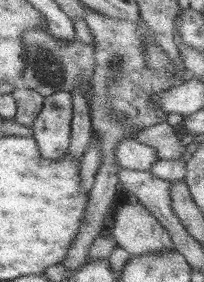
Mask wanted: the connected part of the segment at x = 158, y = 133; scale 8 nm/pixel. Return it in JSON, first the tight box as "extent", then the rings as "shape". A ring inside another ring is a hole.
{"extent":[136,122,186,161],"shape":[[[167,122],[138,130],[136,140],[155,149],[158,159],[177,161],[186,153],[185,146],[181,145],[175,134],[175,128]]]}

